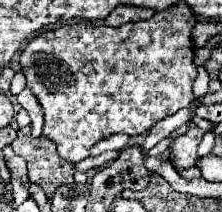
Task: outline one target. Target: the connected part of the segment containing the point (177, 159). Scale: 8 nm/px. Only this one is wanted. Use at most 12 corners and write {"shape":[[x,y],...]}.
{"shape":[[203,130],[175,138],[169,162],[177,172],[195,166]]}

